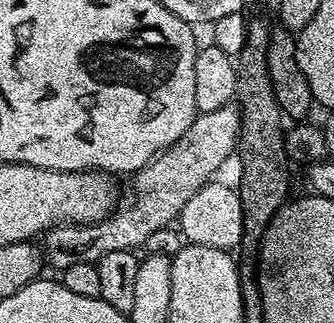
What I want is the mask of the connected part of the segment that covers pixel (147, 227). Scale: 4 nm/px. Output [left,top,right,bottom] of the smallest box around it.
[43,105,241,271]

